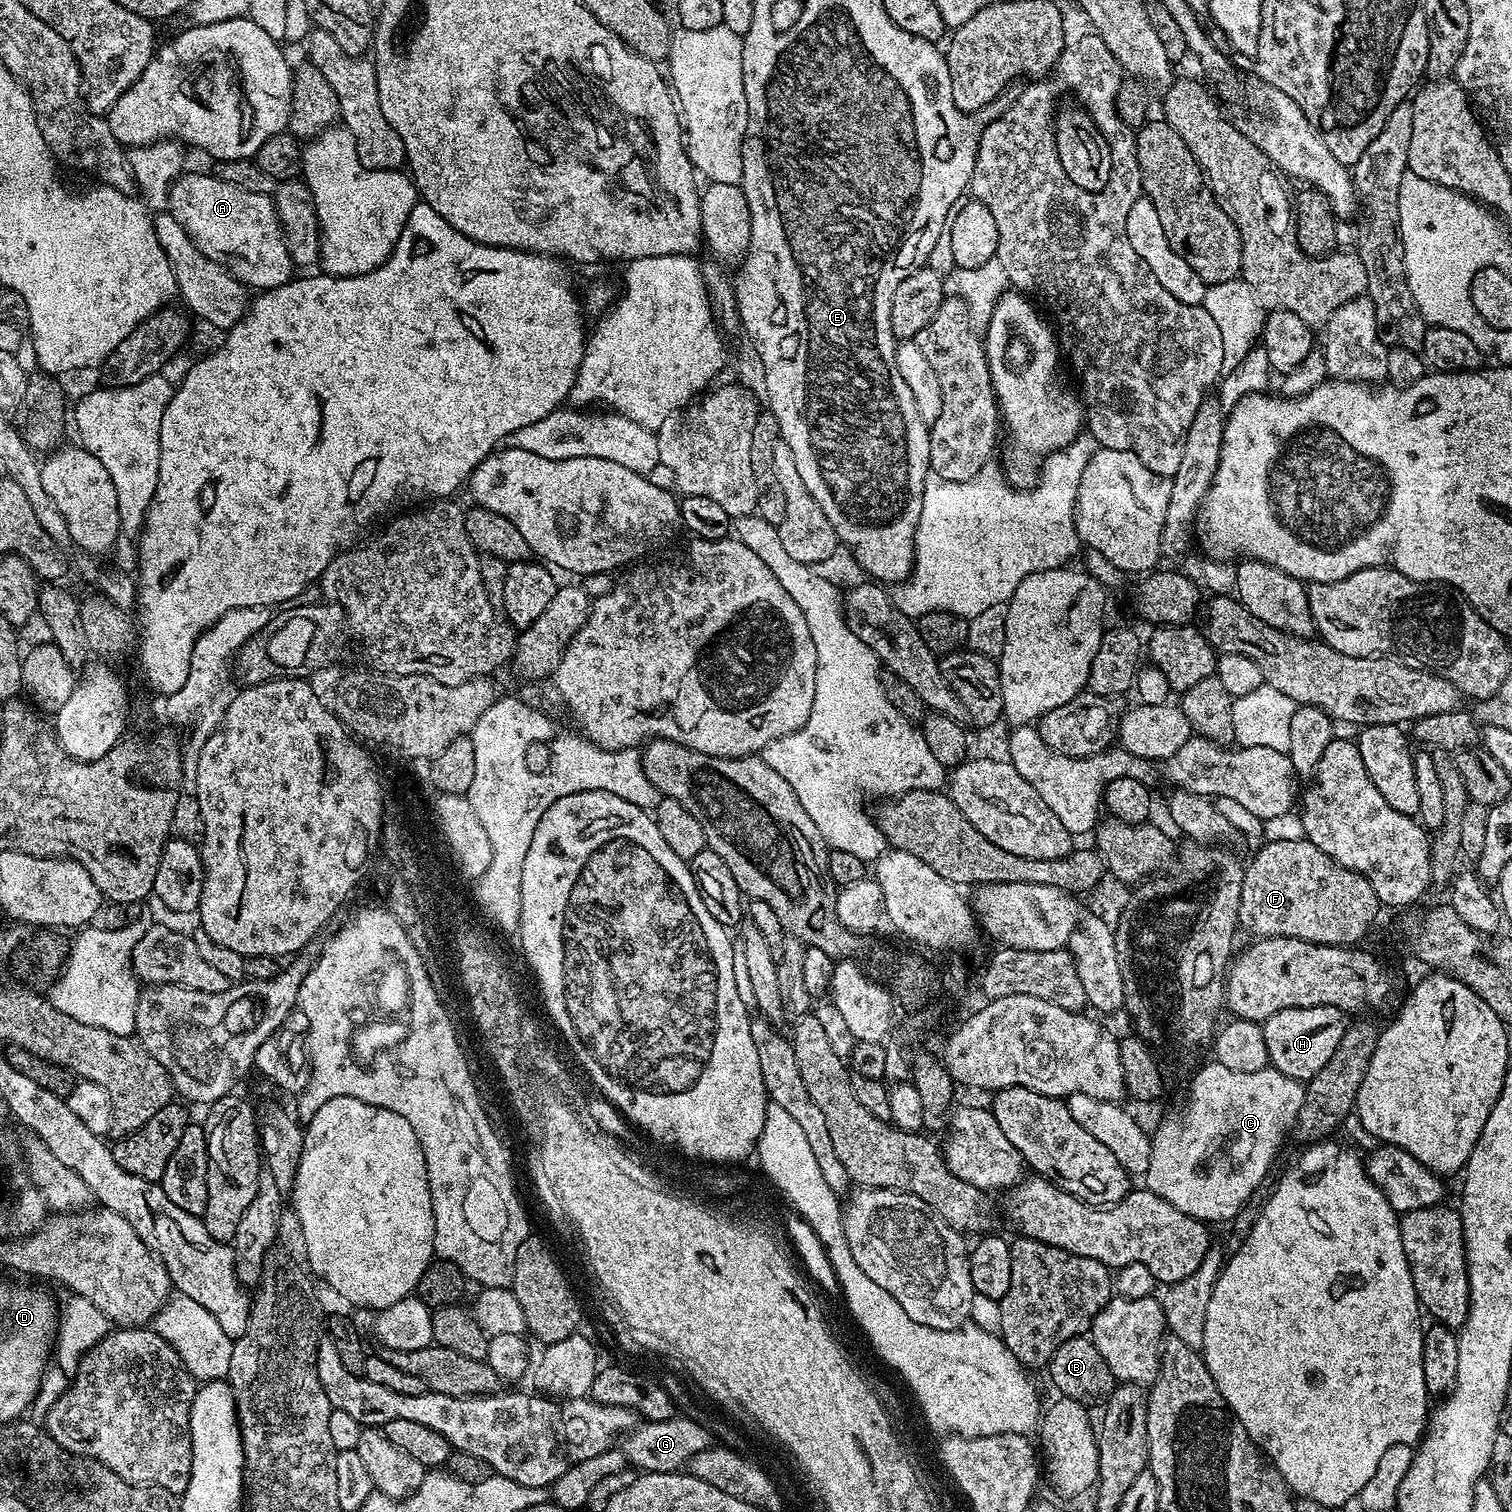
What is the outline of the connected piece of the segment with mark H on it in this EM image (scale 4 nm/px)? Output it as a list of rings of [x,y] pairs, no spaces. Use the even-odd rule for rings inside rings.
[[[1310,1006],[1309,1008],[1291,1008],[1278,1010],[1269,1020],[1263,1021],[1268,1063],[1277,1068],[1283,1076],[1289,1076],[1301,1082],[1307,1082],[1330,1062],[1330,1054],[1338,1050],[1342,1036],[1349,1026],[1344,1020],[1345,1009],[1334,1006]]]

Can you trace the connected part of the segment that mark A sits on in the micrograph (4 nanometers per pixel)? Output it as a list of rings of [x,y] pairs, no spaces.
[[[181,174],[173,181],[172,188],[169,190],[167,211],[176,219],[178,226],[186,230],[194,246],[198,246],[198,250],[206,254],[206,258],[210,258],[210,262],[222,266],[249,289],[277,288],[293,279],[292,256],[288,252],[288,244],[284,241],[284,227],[280,225],[276,204],[271,195],[254,194],[250,190],[230,186],[230,182],[222,182],[211,174],[205,176]]]

